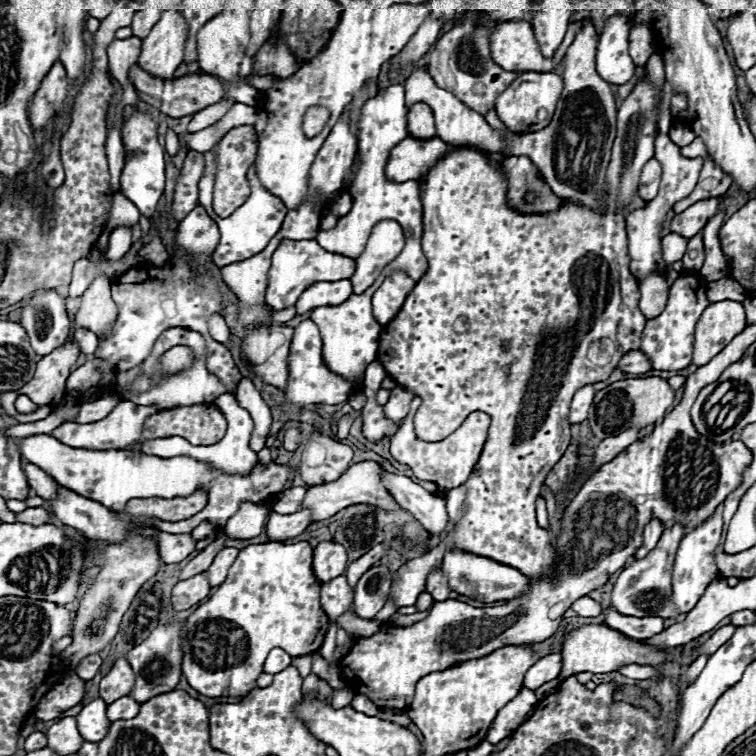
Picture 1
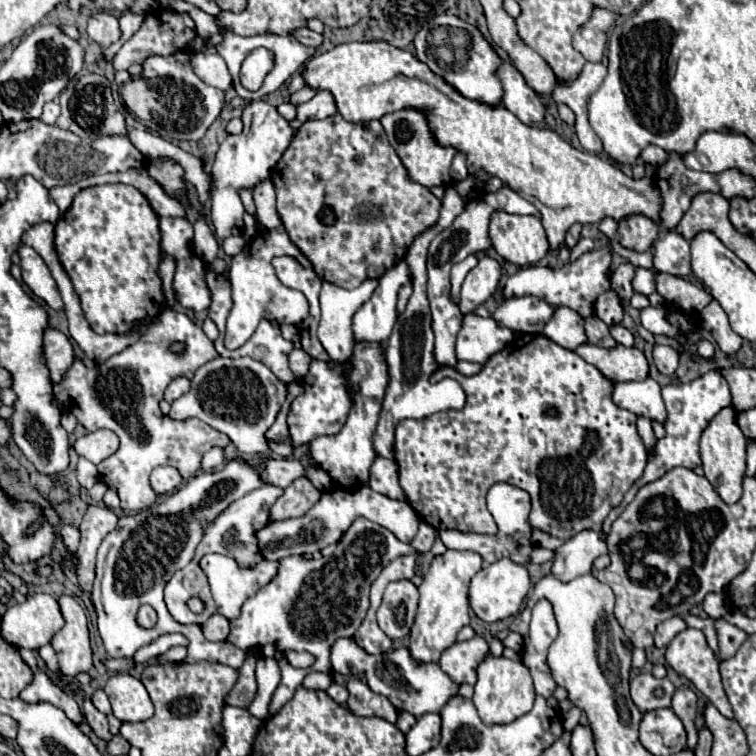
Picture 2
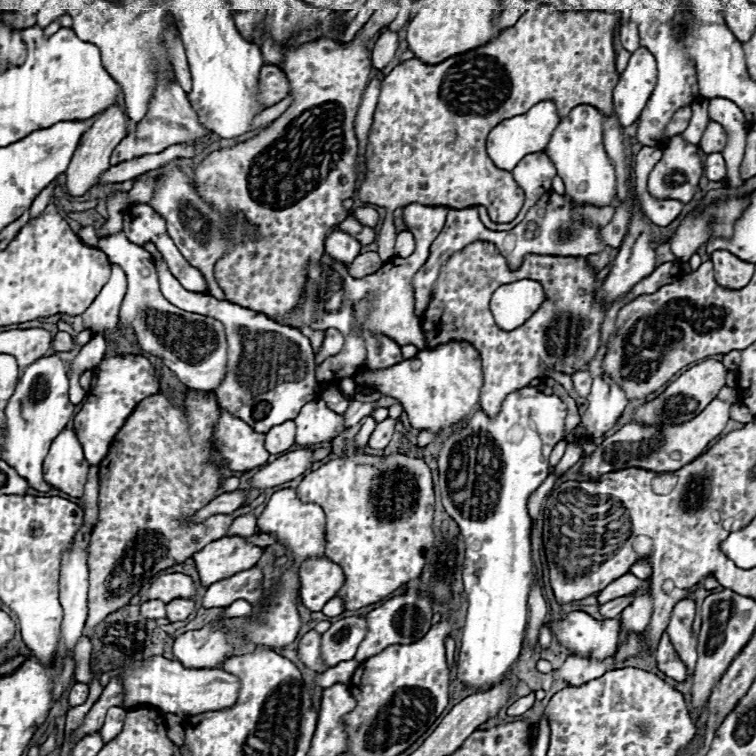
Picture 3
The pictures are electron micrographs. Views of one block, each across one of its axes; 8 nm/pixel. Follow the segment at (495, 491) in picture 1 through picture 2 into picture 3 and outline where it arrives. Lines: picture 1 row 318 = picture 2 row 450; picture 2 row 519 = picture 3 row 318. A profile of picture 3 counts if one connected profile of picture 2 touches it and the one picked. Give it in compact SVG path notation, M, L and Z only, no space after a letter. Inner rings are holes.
M474 242L450 256L440 268L428 310L422 316L426 346L436 348L438 344L458 340L472 344L480 352L484 364L482 410L486 416L494 418L510 392L530 386L532 380L548 378L550 370L574 374L590 362L586 348L592 346L596 350L602 344L600 328L606 314L604 304L596 302L600 284L602 282L596 280L596 272L584 256L528 254L518 270L510 270L506 258L492 242ZM522 278L540 282L546 300L538 312L530 316L528 328L520 328L520 332L502 332L490 316L488 300L498 286Z

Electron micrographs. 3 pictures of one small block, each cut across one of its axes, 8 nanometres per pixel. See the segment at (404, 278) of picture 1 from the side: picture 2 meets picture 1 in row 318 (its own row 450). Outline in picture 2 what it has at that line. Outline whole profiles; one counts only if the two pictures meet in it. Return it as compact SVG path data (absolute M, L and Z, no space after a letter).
M446 186L446 196L442 200L442 210L440 210L440 220L428 228L426 232L422 232L410 246L408 254L406 254L406 264L410 268L410 280L412 280L412 296L408 300L408 306L404 310L404 314L398 316L398 322L394 324L394 330L388 338L388 342L384 344L384 358L388 364L388 374L390 374L390 382L386 386L386 398L382 402L382 412L380 412L380 420L374 432L374 448L378 456L393 459L394 452L394 428L400 420L404 418L426 418L434 412L442 412L442 410L460 410L466 402L466 394L462 390L462 386L458 382L438 382L438 384L430 384L428 378L430 374L438 368L436 360L434 360L434 336L432 336L432 316L430 316L430 304L426 298L426 252L430 242L446 228L454 222L454 218L458 214L462 214L464 210L464 202L458 196L458 192L452 186Z

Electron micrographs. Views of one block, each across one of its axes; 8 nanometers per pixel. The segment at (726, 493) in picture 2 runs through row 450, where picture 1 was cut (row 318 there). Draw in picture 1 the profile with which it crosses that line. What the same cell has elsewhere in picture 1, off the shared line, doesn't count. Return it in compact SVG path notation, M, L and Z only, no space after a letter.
M722 300L722 302L710 304L702 312L702 316L696 324L692 364L696 364L696 366L708 364L746 326L748 324L746 324L746 314L744 314L742 302Z

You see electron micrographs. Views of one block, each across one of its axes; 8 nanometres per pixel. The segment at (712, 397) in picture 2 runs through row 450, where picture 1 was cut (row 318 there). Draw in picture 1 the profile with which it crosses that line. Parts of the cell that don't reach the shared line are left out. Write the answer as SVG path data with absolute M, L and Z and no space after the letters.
M682 274L672 284L664 312L656 318L650 318L642 332L640 350L650 360L652 370L684 370L690 366L692 346L694 346L694 328L706 306L708 306L706 286L702 284L702 280L698 276Z

